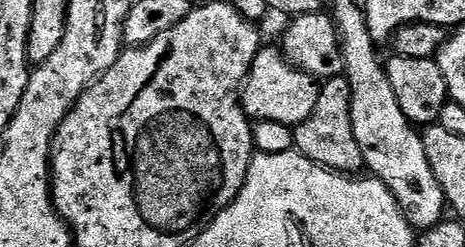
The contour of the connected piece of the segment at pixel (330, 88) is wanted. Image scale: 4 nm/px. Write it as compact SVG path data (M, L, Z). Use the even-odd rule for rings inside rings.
M345 75L334 76L319 87L316 104L310 117L300 122L293 129L297 151L307 156L312 162L322 164L325 168L333 168L343 174L358 174L363 171L362 151L356 142L356 134L352 134L352 118L350 114L350 87Z

